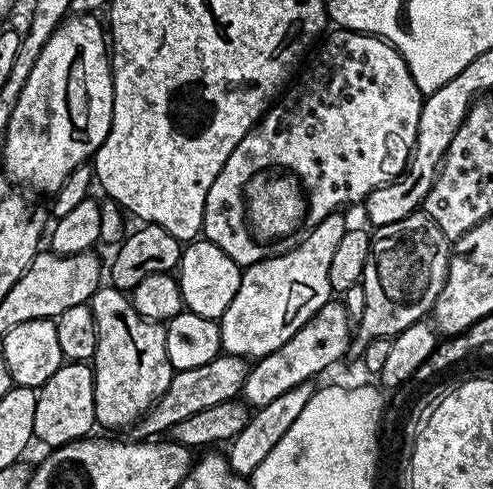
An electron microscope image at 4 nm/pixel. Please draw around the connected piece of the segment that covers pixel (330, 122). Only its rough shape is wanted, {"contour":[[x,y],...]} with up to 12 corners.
{"contour":[[335,29],[212,180],[243,268],[402,175],[424,95]]}

